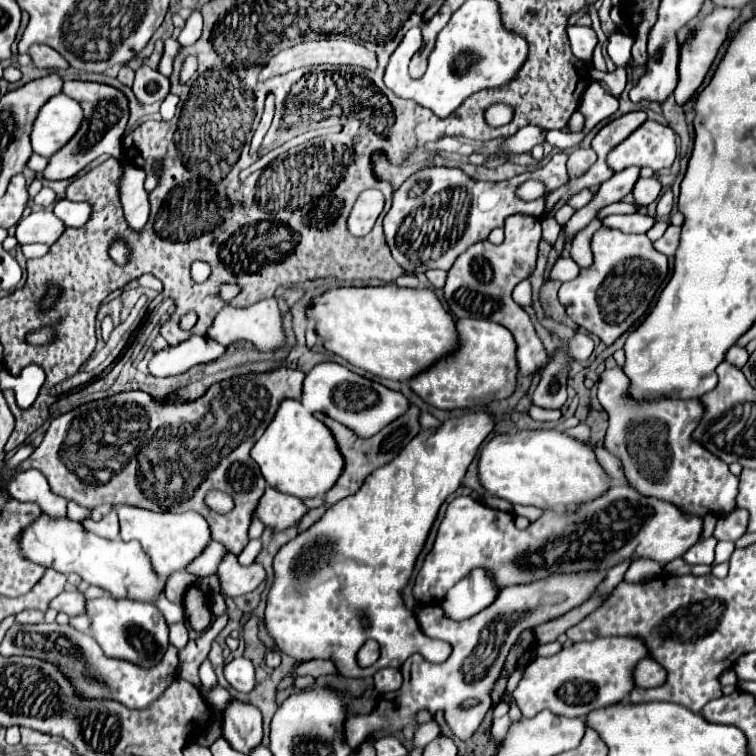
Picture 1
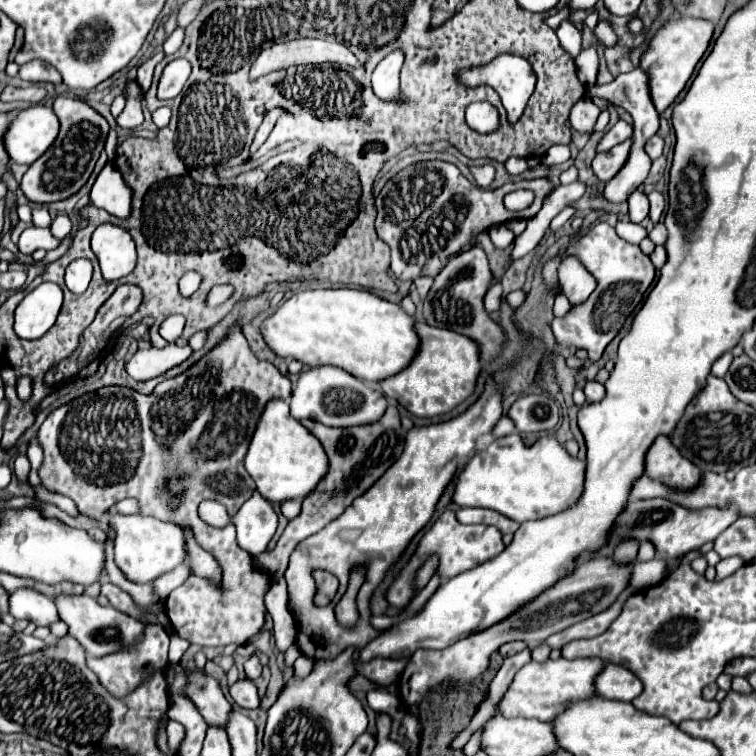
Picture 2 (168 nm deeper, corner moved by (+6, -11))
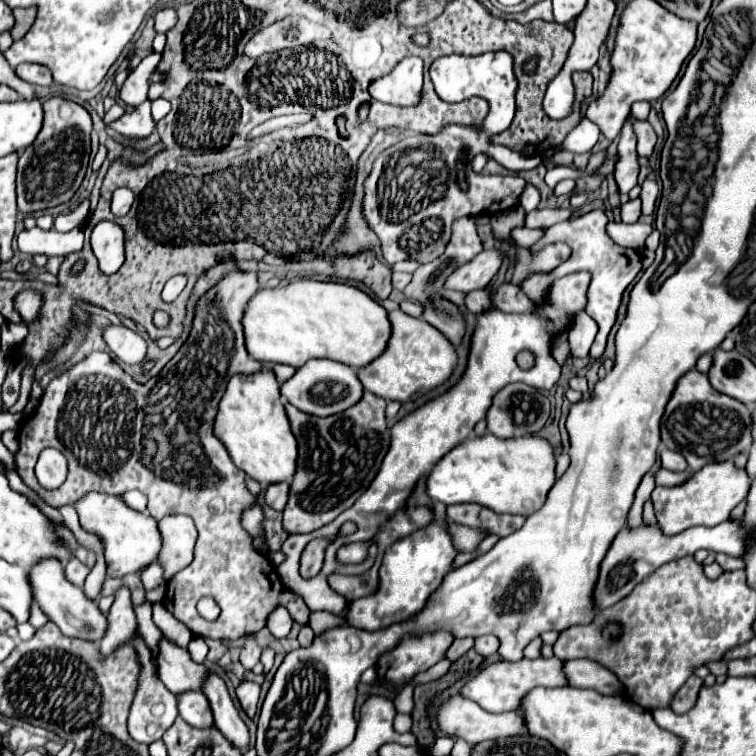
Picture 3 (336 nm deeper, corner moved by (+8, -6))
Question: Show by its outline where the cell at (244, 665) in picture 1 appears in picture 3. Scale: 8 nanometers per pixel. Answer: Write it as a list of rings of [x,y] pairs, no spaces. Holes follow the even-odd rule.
[[[242,681],[236,687],[236,697],[240,701],[240,707],[246,711],[246,715],[250,719],[254,719],[256,707],[258,707],[258,697],[260,697],[260,685],[254,681]]]

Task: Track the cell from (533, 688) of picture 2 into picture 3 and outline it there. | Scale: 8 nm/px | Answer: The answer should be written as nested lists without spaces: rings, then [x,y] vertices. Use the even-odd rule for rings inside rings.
[[[556,657],[544,659],[520,659],[520,661],[494,661],[480,669],[478,675],[474,675],[470,681],[464,683],[460,689],[460,695],[476,701],[482,709],[492,711],[492,713],[502,713],[502,711],[516,711],[520,705],[520,699],[534,687],[564,687],[566,677],[562,673],[562,661]]]

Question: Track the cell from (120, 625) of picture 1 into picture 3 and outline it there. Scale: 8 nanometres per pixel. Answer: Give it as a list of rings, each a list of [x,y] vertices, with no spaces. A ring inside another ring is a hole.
[[[42,559],[28,571],[28,581],[32,587],[32,597],[36,599],[38,607],[46,613],[50,621],[56,623],[56,627],[66,635],[66,637],[78,637],[86,639],[92,643],[98,643],[104,633],[106,633],[106,615],[98,609],[96,601],[90,601],[80,587],[74,587],[66,577],[64,577],[64,567],[58,559]]]

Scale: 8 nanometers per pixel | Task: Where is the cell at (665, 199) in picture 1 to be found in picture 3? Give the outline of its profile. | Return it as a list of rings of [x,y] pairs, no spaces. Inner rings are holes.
[[[646,179],[646,181],[642,183],[640,201],[642,201],[642,213],[644,213],[644,215],[652,215],[658,193],[660,193],[660,189],[658,189],[658,183],[656,183],[654,179]]]

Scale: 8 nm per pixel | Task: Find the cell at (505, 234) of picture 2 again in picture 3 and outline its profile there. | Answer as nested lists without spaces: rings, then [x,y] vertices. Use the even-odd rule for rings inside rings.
[[[528,227],[514,229],[514,231],[512,231],[512,237],[514,237],[516,243],[522,245],[522,247],[532,247],[542,235],[544,235],[544,231],[534,231],[534,229],[528,229]]]

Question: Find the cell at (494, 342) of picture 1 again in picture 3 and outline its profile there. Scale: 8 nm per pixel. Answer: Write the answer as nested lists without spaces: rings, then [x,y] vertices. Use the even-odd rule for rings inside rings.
[[[400,309],[388,311],[388,319],[392,323],[392,339],[388,339],[388,347],[380,359],[358,369],[358,379],[366,391],[388,401],[404,403],[410,401],[416,391],[430,391],[442,385],[456,367],[456,351],[450,341],[430,323],[424,323],[424,319],[410,317]]]

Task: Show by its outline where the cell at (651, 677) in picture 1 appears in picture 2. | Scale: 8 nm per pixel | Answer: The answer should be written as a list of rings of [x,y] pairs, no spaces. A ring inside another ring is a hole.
[[[606,664],[602,674],[596,678],[596,692],[610,700],[632,702],[642,694],[642,684],[628,668]]]

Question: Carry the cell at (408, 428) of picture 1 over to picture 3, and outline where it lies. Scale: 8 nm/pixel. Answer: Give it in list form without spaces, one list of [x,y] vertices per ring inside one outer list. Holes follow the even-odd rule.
[[[368,391],[360,403],[330,417],[308,415],[286,403],[286,415],[298,441],[296,475],[290,483],[288,503],[284,507],[284,529],[290,535],[310,533],[328,525],[342,511],[350,509],[370,487],[390,445],[384,409],[386,401]]]

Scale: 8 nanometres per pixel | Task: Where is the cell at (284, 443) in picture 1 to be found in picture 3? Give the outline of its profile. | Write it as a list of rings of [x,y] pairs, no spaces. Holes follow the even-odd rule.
[[[268,367],[250,375],[234,375],[228,381],[216,413],[216,437],[220,443],[224,443],[234,465],[248,477],[260,481],[262,487],[280,481],[292,481],[298,447],[280,401],[280,383]]]

